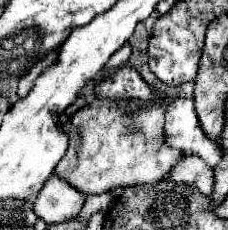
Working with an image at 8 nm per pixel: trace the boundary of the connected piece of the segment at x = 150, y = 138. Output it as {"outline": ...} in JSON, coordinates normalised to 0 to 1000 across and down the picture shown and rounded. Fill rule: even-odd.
{"outline":[[[443,426],[364,461],[338,496],[320,496],[311,539],[276,539],[276,557],[303,583],[303,652],[285,696],[250,713],[241,757],[364,843],[452,843],[522,809],[557,817],[680,800],[715,783],[759,739],[759,713],[811,678],[803,661],[776,661],[776,643],[741,643],[741,626],[724,626],[724,452],[671,452],[662,470],[636,470],[610,435],[531,435],[513,452]],[[557,470],[583,478],[583,496],[548,496]]]}

